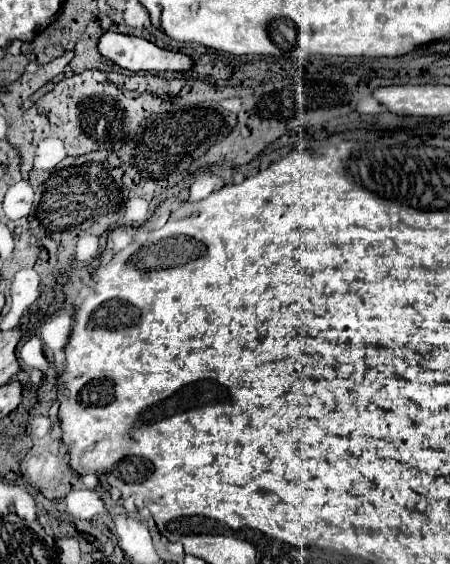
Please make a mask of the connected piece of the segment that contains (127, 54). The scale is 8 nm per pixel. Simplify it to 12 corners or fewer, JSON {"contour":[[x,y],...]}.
{"contour":[[107,31],[99,53],[129,71],[187,71],[193,61]]}

